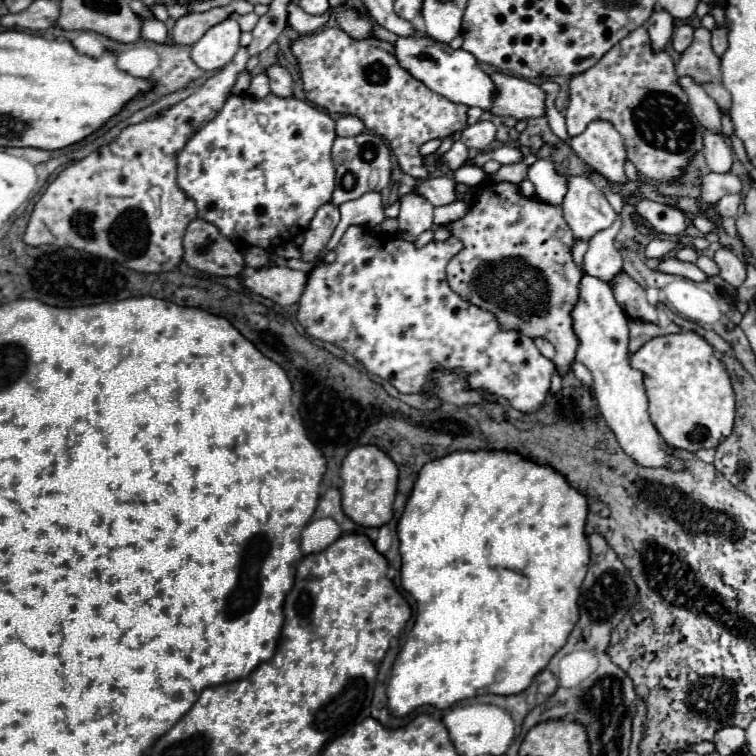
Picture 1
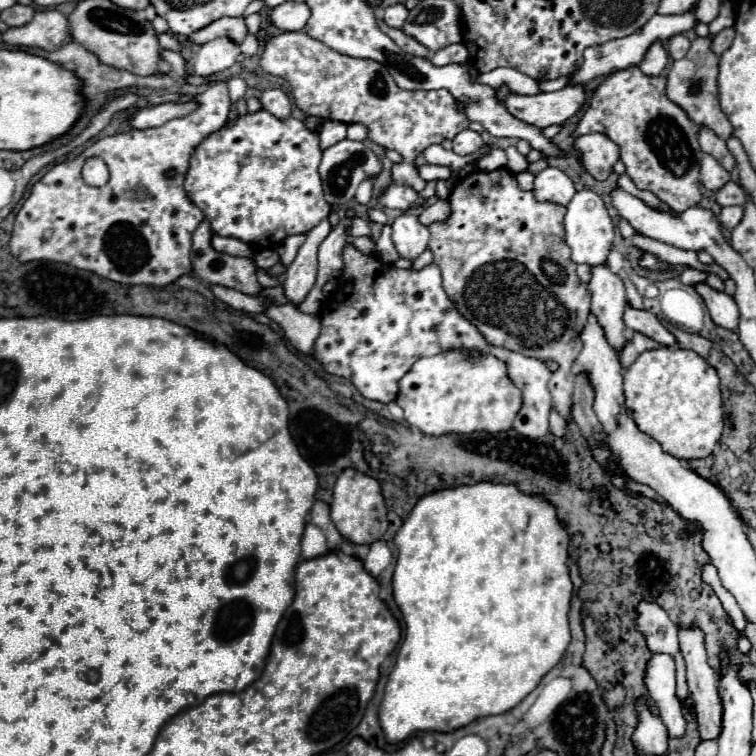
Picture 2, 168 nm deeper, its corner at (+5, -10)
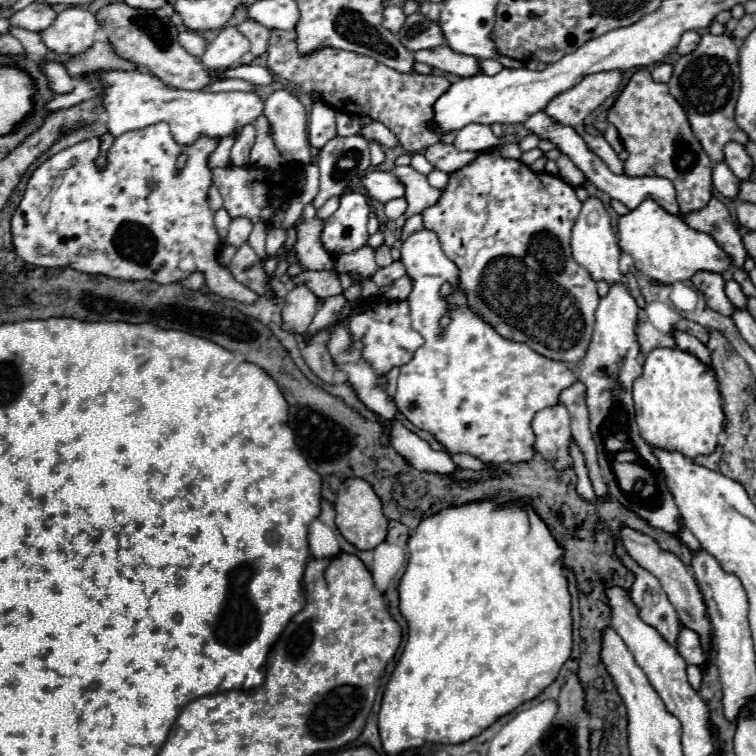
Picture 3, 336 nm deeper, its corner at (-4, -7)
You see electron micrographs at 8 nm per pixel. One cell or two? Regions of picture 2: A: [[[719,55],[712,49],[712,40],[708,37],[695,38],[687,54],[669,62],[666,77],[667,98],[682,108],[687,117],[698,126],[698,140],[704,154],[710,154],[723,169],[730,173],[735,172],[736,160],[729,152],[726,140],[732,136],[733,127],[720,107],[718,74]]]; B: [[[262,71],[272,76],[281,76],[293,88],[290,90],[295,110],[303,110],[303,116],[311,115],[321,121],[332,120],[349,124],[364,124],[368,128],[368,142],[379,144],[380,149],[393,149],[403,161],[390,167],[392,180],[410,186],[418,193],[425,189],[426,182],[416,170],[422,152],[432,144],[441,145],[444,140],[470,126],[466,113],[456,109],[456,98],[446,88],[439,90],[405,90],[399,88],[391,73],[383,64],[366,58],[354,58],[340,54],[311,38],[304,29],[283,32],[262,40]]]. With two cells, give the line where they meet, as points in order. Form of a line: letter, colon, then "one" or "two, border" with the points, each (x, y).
A: two, border (698, 127), (702, 125), (711, 129), (725, 141)
B: one

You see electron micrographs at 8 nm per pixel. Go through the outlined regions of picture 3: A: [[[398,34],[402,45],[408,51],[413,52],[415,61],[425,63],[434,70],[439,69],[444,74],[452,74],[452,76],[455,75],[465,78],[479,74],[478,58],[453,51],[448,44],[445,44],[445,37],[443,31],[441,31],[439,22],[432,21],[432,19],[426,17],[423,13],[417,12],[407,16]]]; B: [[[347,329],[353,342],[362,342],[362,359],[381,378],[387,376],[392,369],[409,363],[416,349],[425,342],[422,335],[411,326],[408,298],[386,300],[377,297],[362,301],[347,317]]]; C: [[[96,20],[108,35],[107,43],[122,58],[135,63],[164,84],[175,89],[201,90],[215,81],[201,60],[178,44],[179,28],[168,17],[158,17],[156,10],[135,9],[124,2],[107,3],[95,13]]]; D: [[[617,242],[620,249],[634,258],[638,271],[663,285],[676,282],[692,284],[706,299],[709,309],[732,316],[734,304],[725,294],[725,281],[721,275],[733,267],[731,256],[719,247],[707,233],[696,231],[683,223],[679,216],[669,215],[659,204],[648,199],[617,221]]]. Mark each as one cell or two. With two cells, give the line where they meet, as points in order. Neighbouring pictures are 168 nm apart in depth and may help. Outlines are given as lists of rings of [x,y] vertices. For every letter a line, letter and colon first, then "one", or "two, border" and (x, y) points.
A: two, border (444, 44), (428, 48), (413, 52)
B: one
C: one
D: two, border (720, 274), (712, 270), (699, 270), (690, 279), (690, 282)

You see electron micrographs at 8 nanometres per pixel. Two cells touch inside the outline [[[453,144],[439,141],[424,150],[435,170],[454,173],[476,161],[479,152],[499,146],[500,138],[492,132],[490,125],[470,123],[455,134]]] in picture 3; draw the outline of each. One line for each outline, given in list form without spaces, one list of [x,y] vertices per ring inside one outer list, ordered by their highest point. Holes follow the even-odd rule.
[[[470,123],[455,134],[456,150],[481,152],[499,146],[500,138],[492,132],[490,125]]]
[[[439,141],[424,150],[424,154],[428,161],[434,165],[435,170],[441,170],[449,174],[476,161],[479,152],[459,151],[453,144]]]

